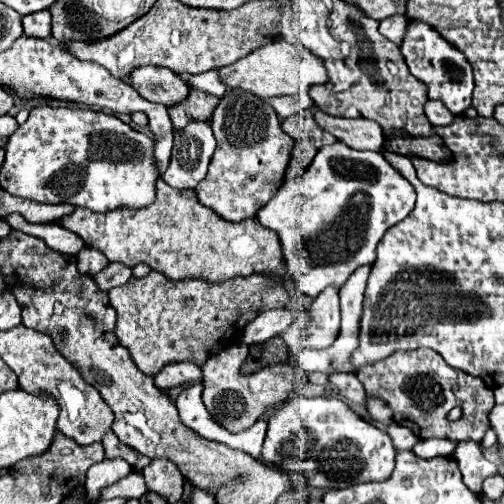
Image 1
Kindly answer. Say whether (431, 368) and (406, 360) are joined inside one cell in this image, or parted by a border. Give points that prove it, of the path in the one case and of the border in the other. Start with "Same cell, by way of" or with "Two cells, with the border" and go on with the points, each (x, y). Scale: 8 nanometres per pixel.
Same cell, by way of (416, 366)

